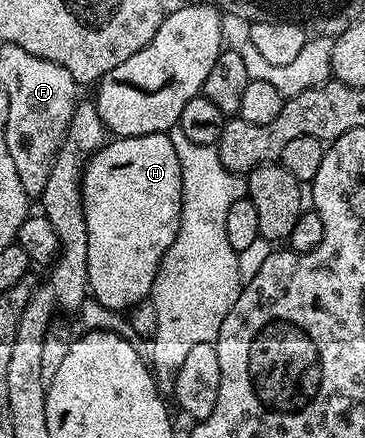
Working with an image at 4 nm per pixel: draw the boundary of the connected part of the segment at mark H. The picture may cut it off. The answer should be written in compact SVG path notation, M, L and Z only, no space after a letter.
M167 133L109 140L88 158L80 179L80 194L86 215L91 296L107 309L131 310L151 294L158 267L178 235L182 207L182 167L178 167L178 151L174 151L174 143L170 143Z

